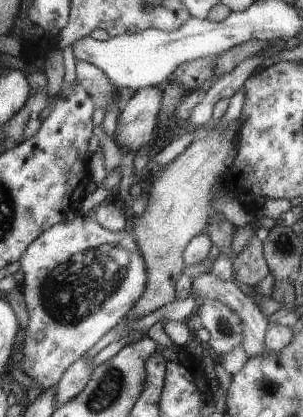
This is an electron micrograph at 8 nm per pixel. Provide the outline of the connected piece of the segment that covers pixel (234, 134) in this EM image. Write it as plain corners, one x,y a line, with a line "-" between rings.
235,119
223,128
210,127
205,136
196,139
172,161
156,171
152,187
148,191
148,201
140,213
129,216
129,230
137,241
140,255
145,259
148,281
145,293
134,303
134,307
125,315
126,319
138,319
174,301
174,283
180,277
184,263
184,247
200,234
209,216
208,203
212,201
212,193
216,177
224,174
237,157
240,147
241,120

